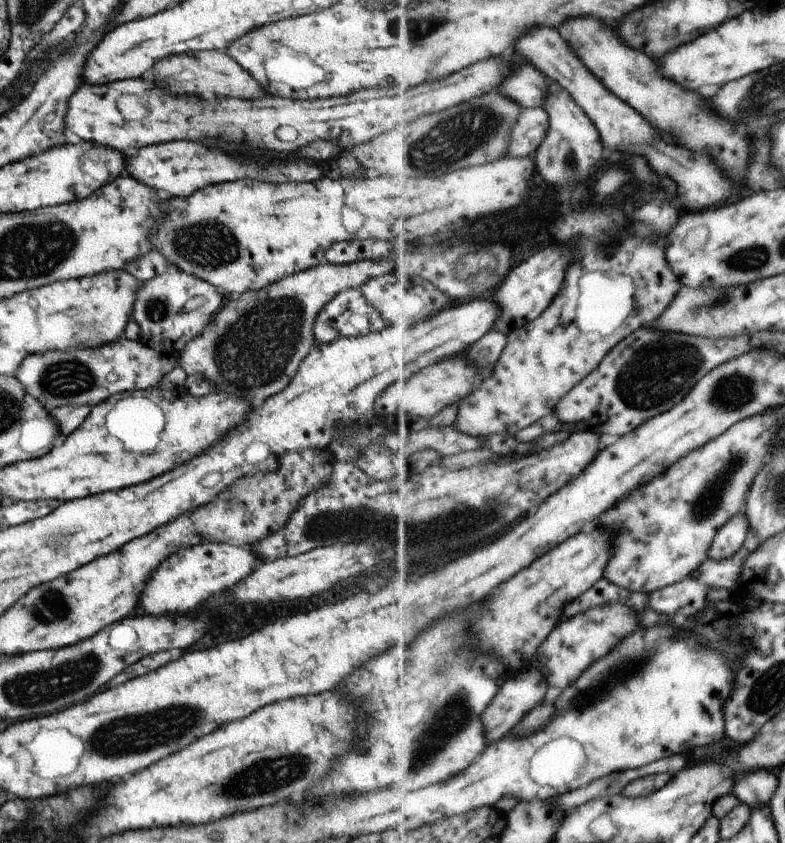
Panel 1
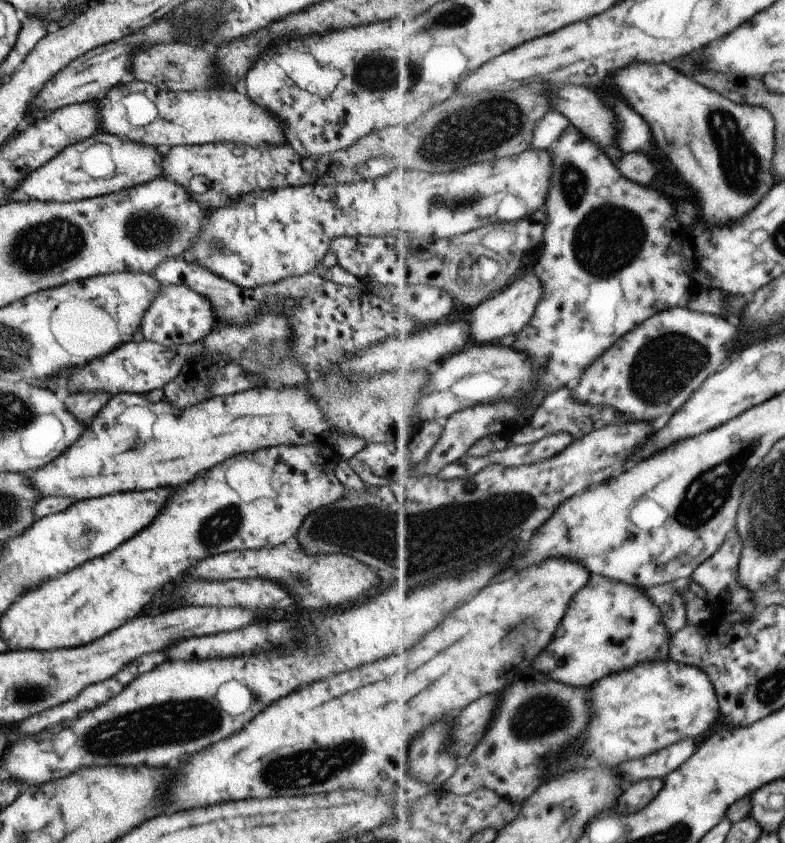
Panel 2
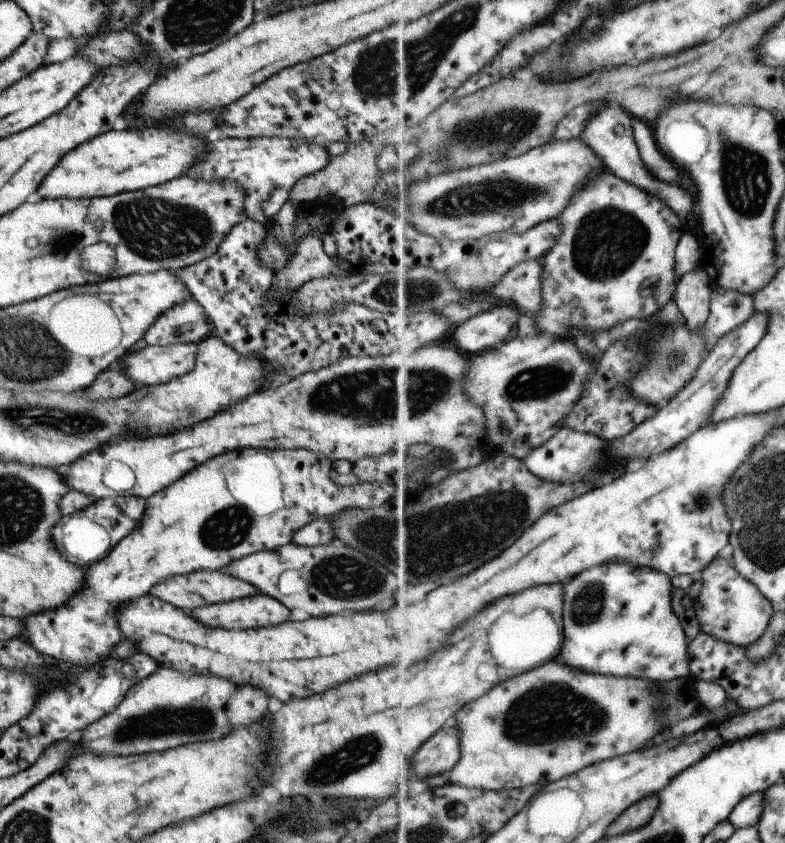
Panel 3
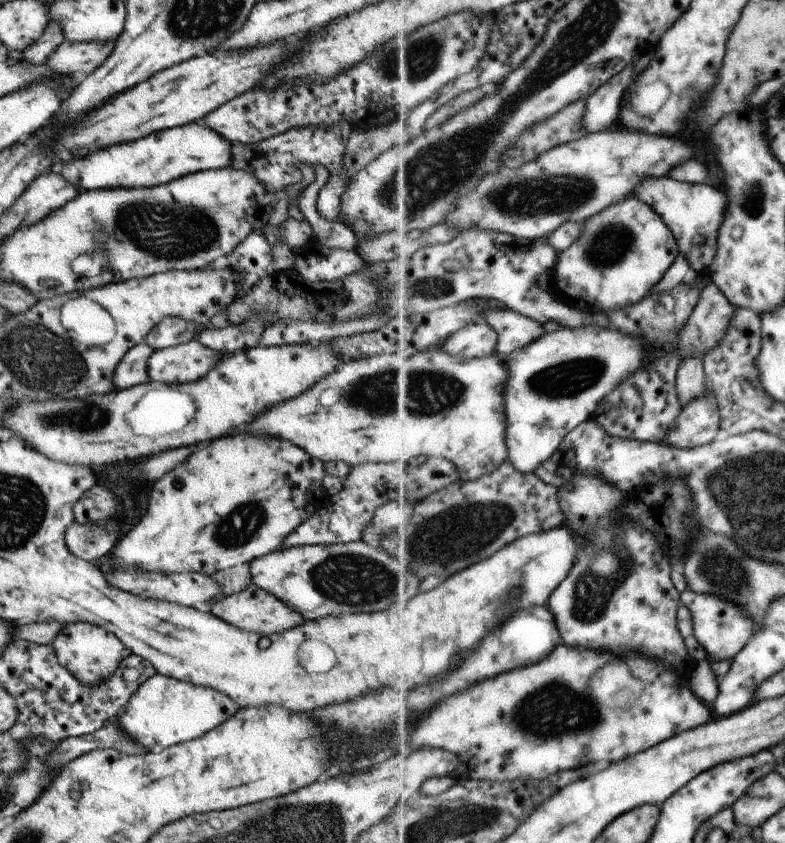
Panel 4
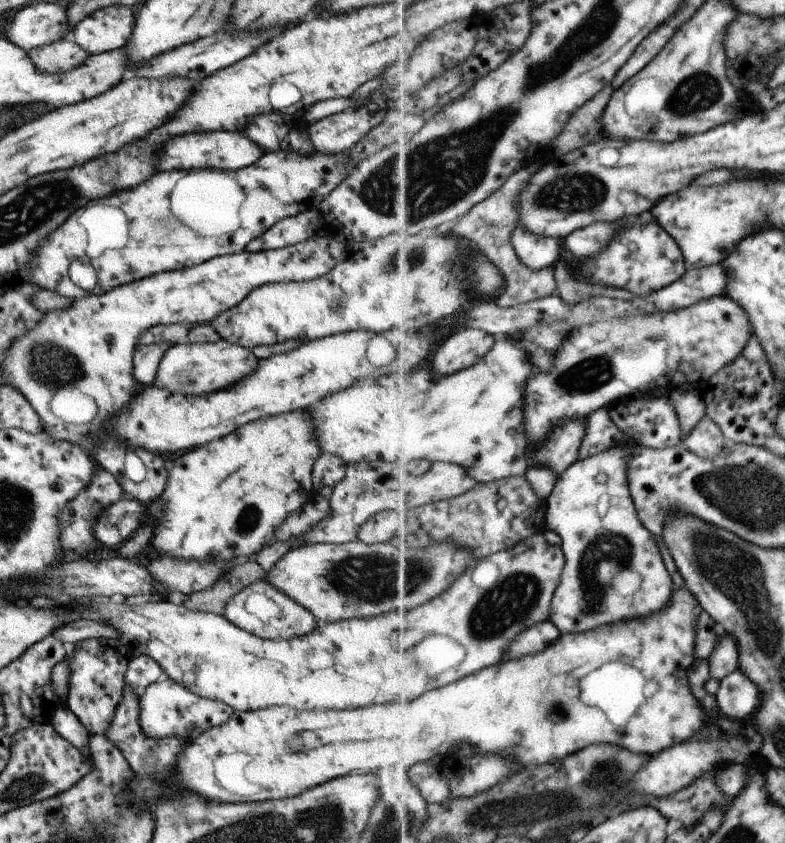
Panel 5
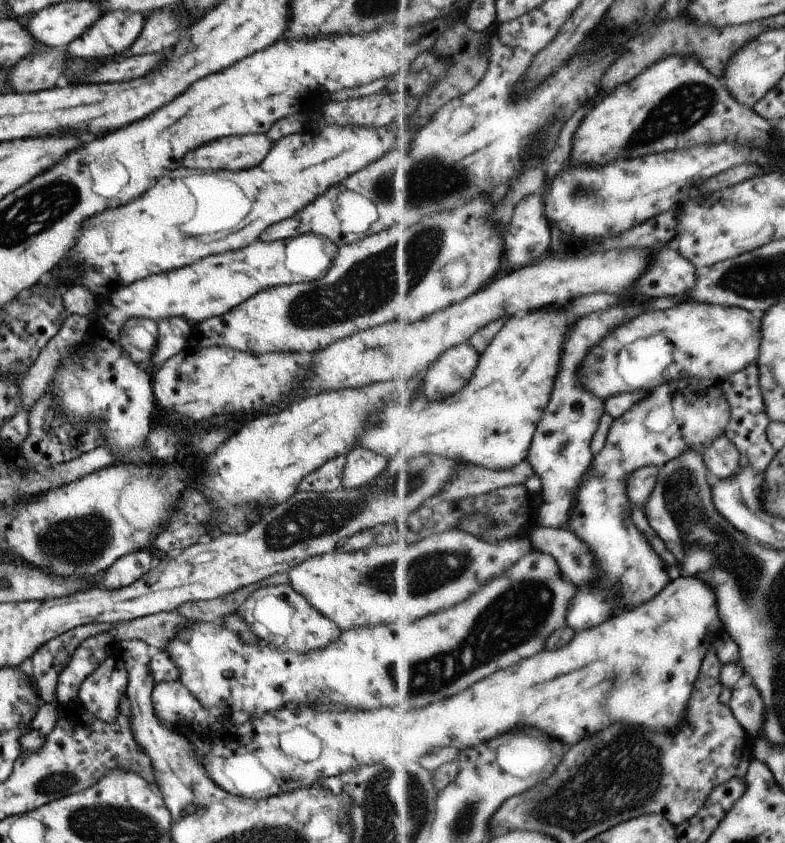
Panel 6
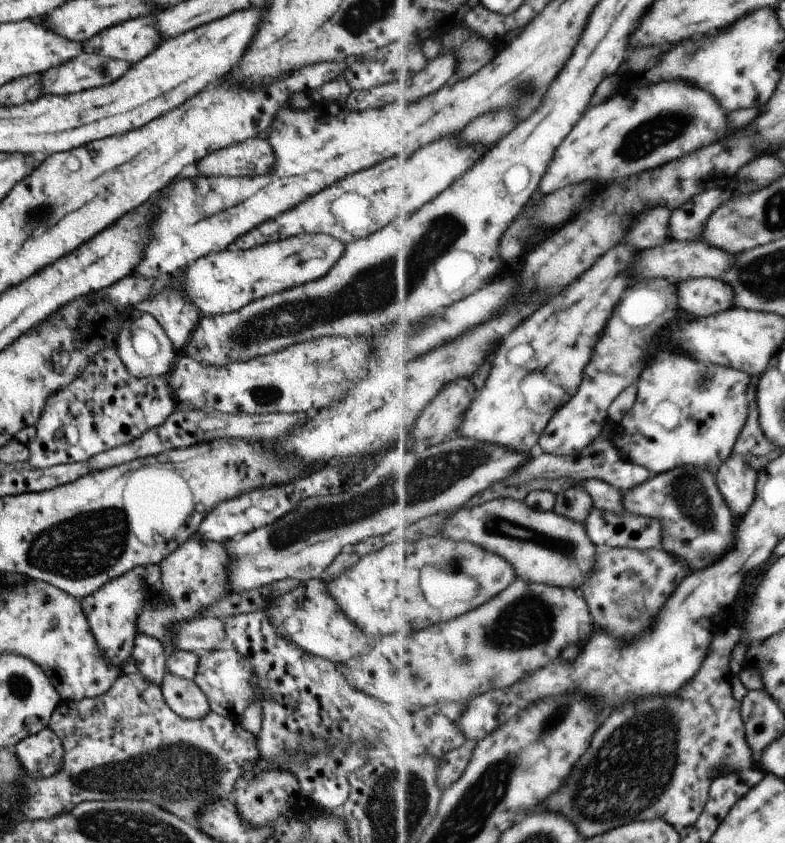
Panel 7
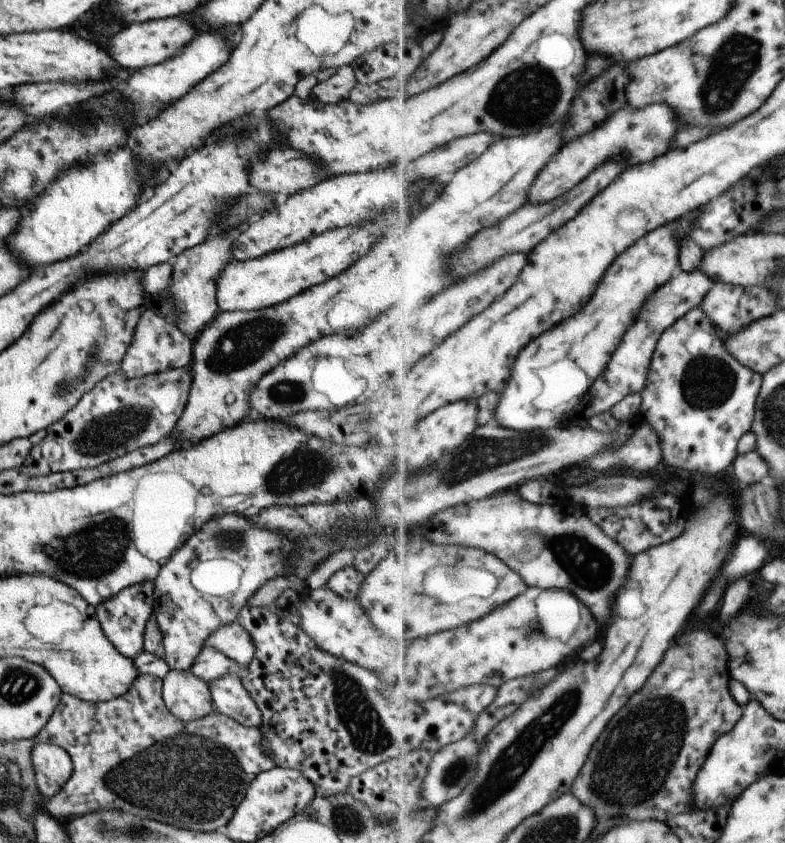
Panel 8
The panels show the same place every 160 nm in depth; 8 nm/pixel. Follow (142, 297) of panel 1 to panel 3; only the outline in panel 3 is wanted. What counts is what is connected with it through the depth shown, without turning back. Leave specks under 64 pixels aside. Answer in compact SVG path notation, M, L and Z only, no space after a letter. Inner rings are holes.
M191 297L181 304L173 304L161 312L145 330L146 345L173 345L176 343L199 343L212 331L203 308Z

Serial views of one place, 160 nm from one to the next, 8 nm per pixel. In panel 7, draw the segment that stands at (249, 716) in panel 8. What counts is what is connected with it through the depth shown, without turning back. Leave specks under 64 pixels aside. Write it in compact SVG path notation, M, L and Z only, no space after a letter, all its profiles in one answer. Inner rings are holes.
M217 648L201 655L193 680L201 692L204 692L211 711L235 721L241 718L241 713L249 702L257 698L260 698L260 701L263 700L262 689L251 686L251 683L256 684L257 680L252 674L249 663L234 648Z

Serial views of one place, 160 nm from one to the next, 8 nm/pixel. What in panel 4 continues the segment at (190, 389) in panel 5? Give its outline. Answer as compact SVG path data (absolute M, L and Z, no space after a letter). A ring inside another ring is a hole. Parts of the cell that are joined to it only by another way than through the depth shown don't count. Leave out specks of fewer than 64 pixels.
M193 338L173 347L155 350L147 360L150 381L181 385L203 379L220 360L220 352L201 345Z

